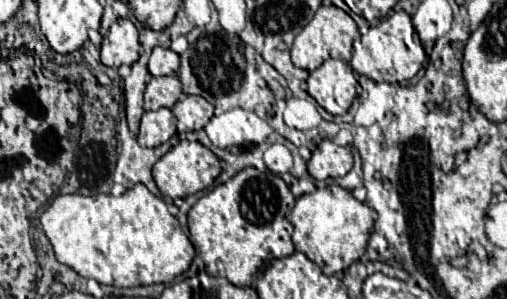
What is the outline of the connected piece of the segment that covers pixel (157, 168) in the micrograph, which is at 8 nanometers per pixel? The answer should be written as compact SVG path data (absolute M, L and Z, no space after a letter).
M180 141L178 145L174 145L166 155L162 155L156 161L152 175L154 175L154 181L160 189L160 193L174 199L174 197L186 197L186 195L204 191L206 187L210 187L214 183L214 179L220 175L220 171L222 171L220 159L210 149L206 149L202 143Z

